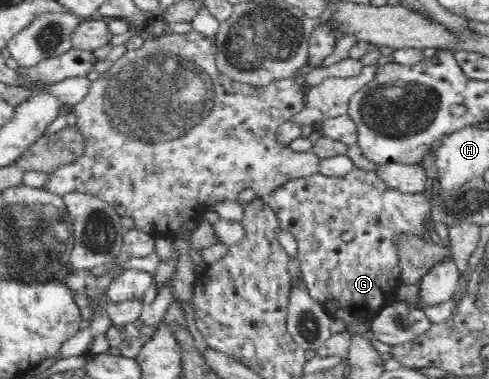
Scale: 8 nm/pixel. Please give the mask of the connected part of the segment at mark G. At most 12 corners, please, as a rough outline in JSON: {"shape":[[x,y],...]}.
{"shape":[[376,172],[266,201],[310,296],[346,327],[397,300],[430,200]]}

